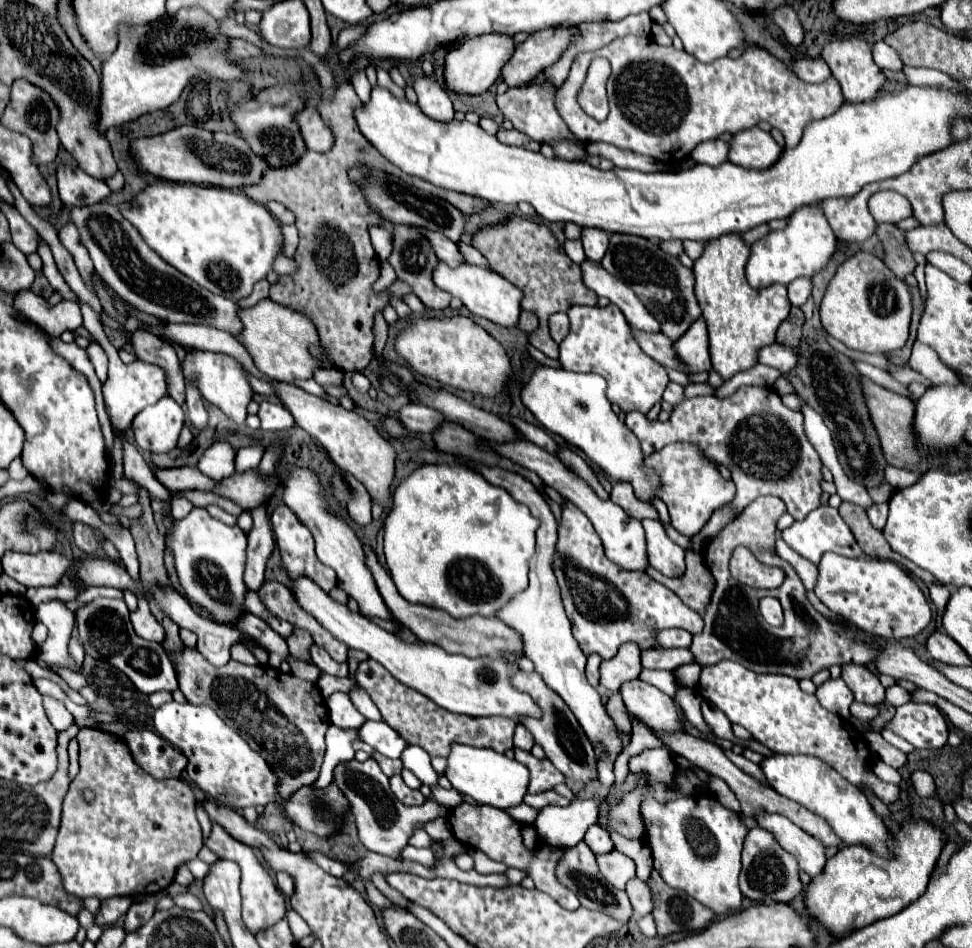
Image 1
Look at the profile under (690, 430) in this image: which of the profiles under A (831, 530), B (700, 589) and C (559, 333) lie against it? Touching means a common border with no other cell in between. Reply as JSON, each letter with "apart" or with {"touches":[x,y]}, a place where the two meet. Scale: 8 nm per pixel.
{"A":{"touches":[809,513]},"B":{"touches":[694,552]},"C":"apart"}

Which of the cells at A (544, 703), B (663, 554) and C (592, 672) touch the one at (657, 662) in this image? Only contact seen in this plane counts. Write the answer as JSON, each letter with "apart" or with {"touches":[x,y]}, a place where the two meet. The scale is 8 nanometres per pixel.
{"A":"apart","B":"apart","C":"apart"}

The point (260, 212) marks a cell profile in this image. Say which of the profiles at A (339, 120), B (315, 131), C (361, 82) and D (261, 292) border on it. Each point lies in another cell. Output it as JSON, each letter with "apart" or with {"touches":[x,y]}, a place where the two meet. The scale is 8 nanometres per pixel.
{"A":{"touches":[249,197]},"B":"apart","C":"apart","D":{"touches":[252,290]}}

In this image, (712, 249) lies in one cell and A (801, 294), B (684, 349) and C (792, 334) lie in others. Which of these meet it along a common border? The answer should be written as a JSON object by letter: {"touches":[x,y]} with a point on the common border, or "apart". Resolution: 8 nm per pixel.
{"A":{"touches":[788,296]},"B":{"touches":[708,341]},"C":{"touches":[781,323]}}

